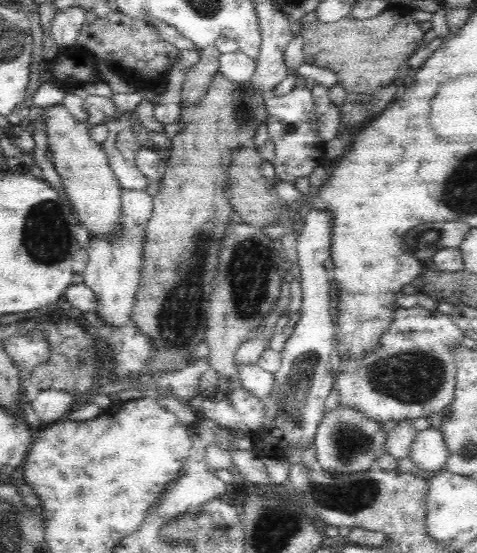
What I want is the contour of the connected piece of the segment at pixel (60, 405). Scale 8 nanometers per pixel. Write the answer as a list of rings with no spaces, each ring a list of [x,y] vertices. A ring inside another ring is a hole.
[[[42,390],[29,404],[40,417],[40,421],[54,424],[71,412],[72,395],[66,391]]]

